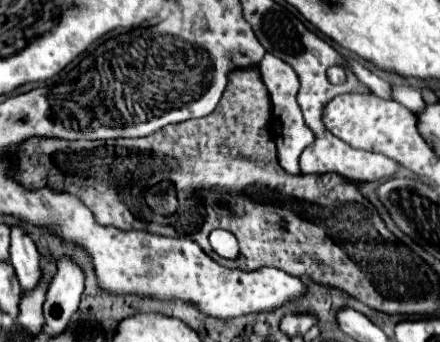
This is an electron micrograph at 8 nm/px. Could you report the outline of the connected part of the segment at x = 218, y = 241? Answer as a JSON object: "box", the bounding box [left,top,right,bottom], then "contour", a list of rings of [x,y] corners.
{"box":[209,229,239,259],"contour":[[[215,229],[209,235],[209,241],[218,255],[227,259],[234,259],[239,252],[239,245],[236,237],[224,229]]]}

